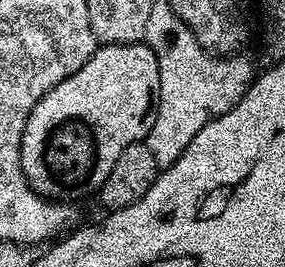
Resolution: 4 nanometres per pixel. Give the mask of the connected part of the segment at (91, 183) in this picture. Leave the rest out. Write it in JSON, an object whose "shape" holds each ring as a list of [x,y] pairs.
{"shape":[[[143,41],[97,45],[92,58],[86,60],[86,64],[82,64],[74,76],[50,88],[50,92],[46,92],[46,96],[34,104],[34,112],[30,112],[26,120],[20,163],[30,188],[46,199],[65,204],[75,203],[75,198],[88,198],[91,194],[93,197],[102,188],[106,176],[110,176],[110,168],[114,168],[122,151],[130,148],[130,144],[147,139],[156,119],[159,89],[158,60]]]}

